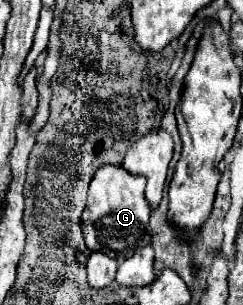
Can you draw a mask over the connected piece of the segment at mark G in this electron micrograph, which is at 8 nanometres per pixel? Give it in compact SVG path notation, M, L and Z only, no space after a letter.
M104 165L96 171L88 189L86 209L82 213L82 233L86 247L90 251L100 251L100 253L92 253L86 263L90 287L94 289L108 287L116 279L118 263L128 259L132 251L144 247L144 243L150 243L148 217L152 209L144 199L144 187L146 187L146 179L140 175L130 175L128 171L124 171L124 167Z

